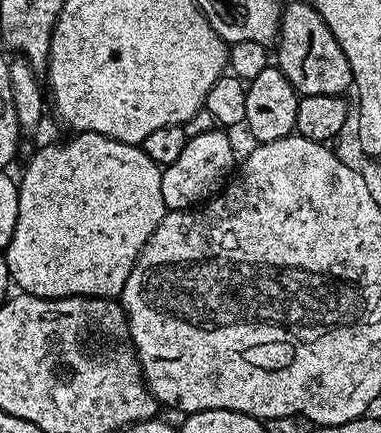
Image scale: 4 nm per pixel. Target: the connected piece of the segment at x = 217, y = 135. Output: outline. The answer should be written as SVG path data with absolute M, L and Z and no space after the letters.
M214 128L188 139L179 160L162 169L161 183L166 211L196 208L214 197L228 183L235 170L235 158L233 162L233 142L225 134L228 133L224 129Z

